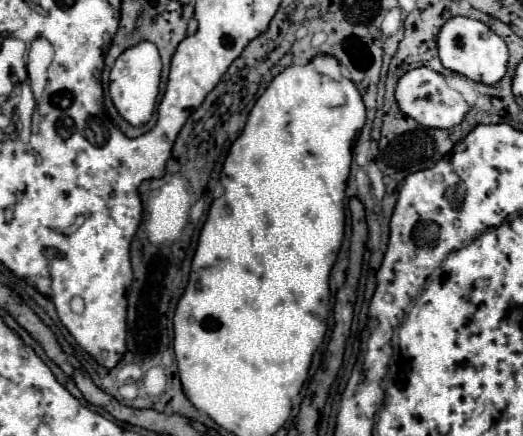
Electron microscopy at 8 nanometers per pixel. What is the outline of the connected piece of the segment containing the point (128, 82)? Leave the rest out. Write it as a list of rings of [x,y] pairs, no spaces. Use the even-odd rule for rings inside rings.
[[[139,42],[131,48],[127,48],[111,68],[109,94],[119,110],[119,114],[133,126],[145,124],[155,110],[155,100],[159,94],[159,76],[161,76],[161,56],[153,42]]]

